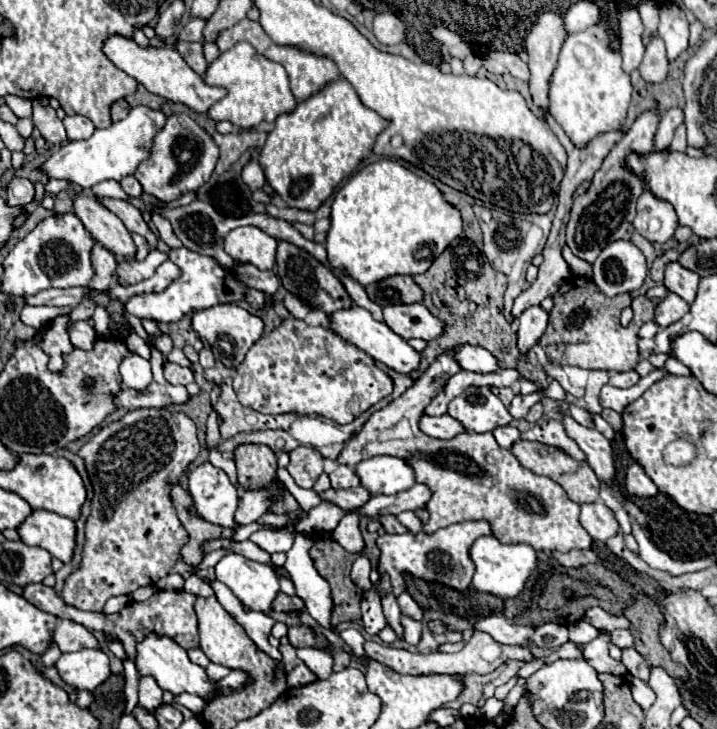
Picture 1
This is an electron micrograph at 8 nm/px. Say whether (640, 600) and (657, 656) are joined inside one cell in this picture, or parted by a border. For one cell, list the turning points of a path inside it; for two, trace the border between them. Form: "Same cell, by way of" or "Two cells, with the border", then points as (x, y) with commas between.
Same cell, by way of (647, 628)

